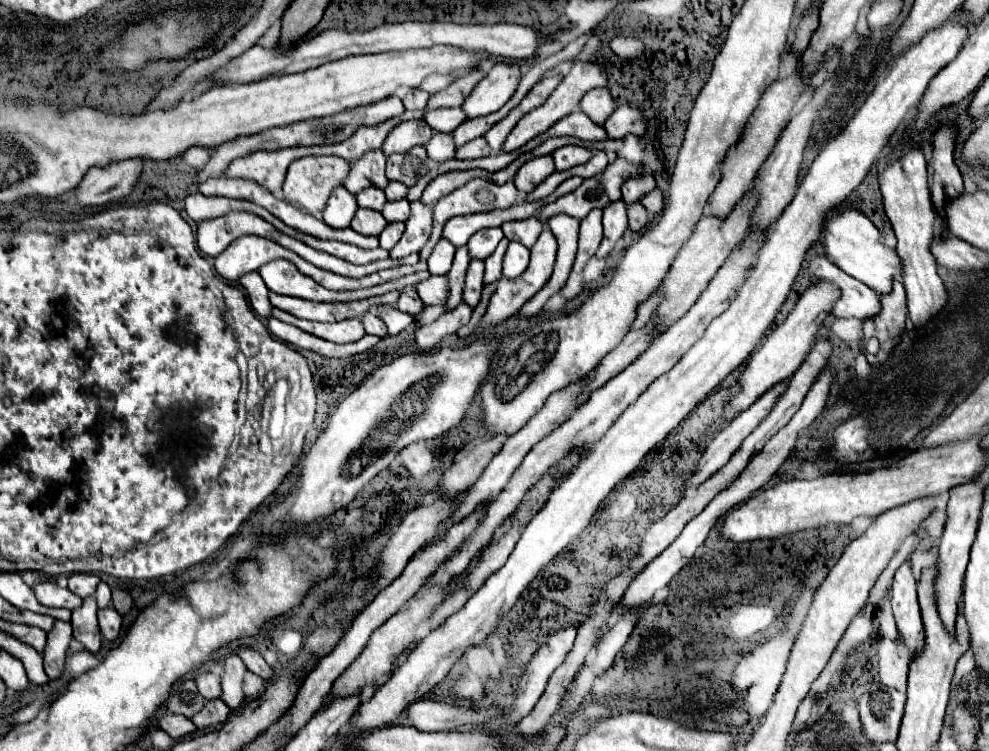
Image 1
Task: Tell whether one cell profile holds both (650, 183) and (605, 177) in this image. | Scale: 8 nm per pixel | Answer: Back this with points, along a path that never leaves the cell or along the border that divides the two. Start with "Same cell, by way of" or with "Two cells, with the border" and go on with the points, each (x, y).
Two cells, with the border (623, 199), (621, 193), (622, 184), (624, 184), (624, 182), (626, 180), (629, 180), (631, 177), (639, 176), (645, 169)

